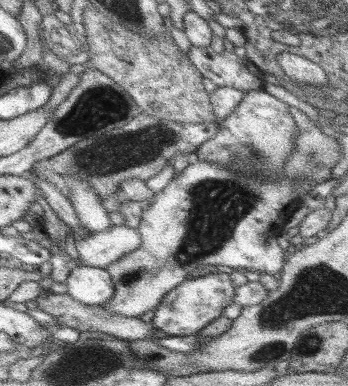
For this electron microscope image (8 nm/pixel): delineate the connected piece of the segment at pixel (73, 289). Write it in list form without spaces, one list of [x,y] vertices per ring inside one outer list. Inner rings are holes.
[[[76,266],[65,283],[67,294],[85,306],[101,307],[114,298],[114,282],[107,269]]]

